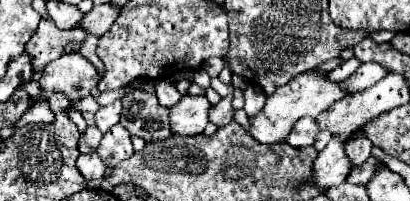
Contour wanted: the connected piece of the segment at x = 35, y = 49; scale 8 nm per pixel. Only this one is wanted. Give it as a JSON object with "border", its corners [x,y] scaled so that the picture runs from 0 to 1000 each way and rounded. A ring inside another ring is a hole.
{"border":[[[100,90],[95,139],[66,209],[61,249],[80,279],[80,348],[100,348],[115,328],[115,308],[129,308],[134,289],[154,279],[154,249],[173,209],[202,209],[212,169],[202,169],[198,139],[173,139],[173,149],[144,149],[124,100]]]}

